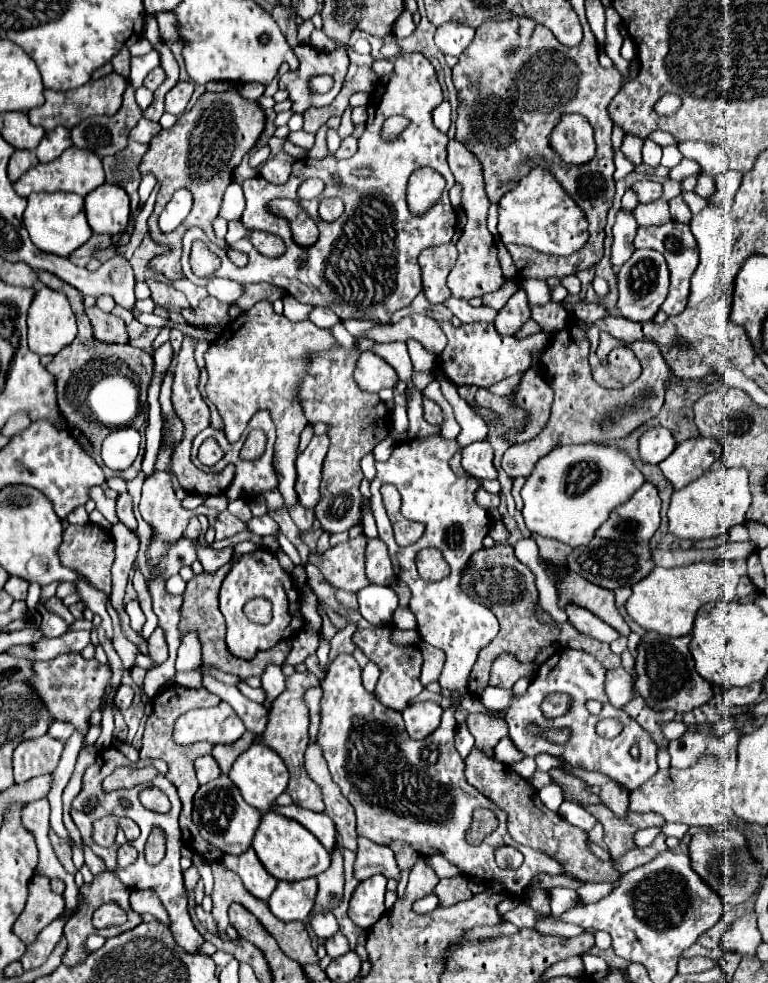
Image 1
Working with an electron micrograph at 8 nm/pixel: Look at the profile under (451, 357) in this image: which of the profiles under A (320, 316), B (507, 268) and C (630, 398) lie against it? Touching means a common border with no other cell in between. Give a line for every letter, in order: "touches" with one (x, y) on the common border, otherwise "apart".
A: apart
B: apart
C: touches (546, 345)

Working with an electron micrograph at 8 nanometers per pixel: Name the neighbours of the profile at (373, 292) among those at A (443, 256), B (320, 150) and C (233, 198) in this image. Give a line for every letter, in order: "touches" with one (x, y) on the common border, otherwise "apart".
A: touches (418, 261)
B: touches (318, 158)
C: touches (244, 200)

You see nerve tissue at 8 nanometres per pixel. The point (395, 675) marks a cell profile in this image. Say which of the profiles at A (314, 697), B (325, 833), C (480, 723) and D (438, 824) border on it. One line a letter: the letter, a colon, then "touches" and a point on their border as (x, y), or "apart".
A: apart
B: apart
C: apart
D: touches (384, 704)

